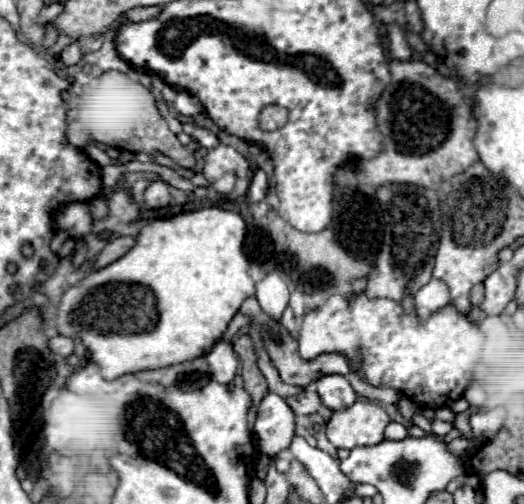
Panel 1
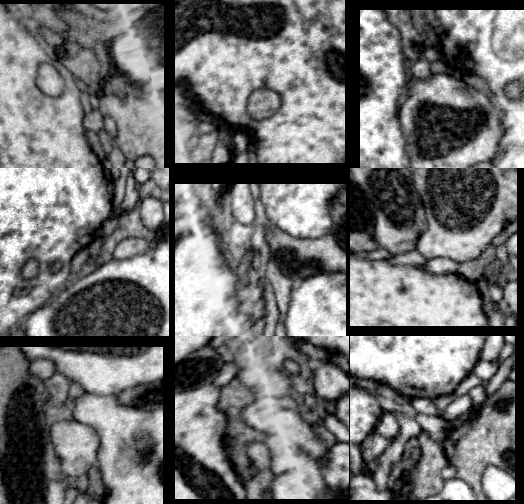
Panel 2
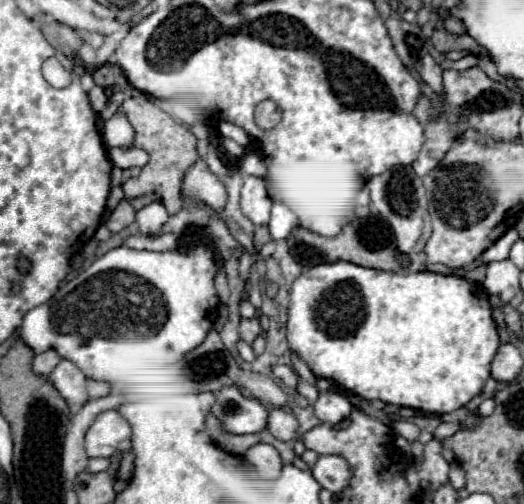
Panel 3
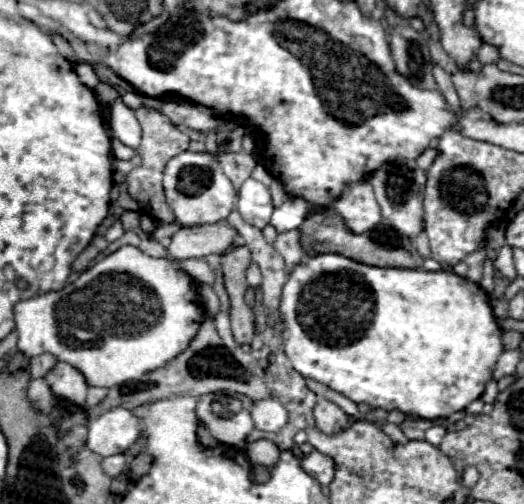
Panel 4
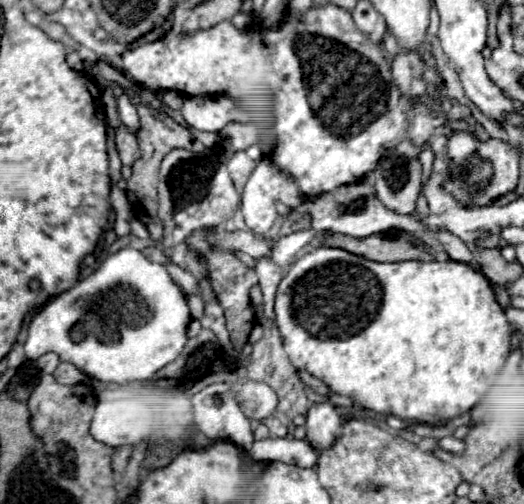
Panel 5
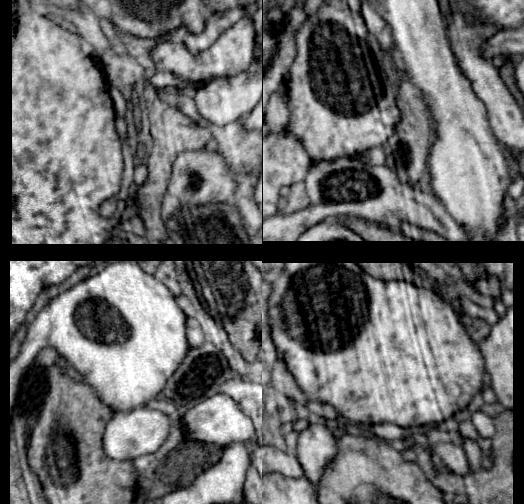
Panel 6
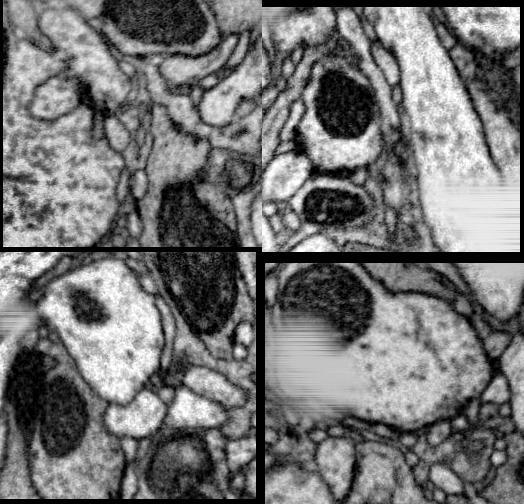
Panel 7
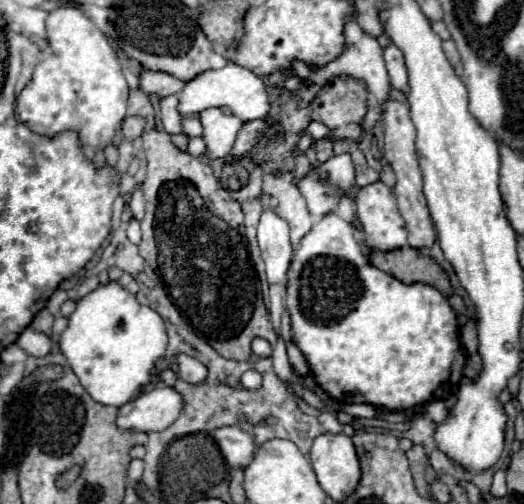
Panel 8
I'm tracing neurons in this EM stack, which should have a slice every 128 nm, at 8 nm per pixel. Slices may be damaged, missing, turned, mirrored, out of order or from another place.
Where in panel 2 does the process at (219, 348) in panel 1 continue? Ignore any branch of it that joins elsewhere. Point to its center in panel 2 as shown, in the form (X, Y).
(227, 372)

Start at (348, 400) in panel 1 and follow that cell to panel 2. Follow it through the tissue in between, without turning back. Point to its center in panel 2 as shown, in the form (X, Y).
(331, 382)

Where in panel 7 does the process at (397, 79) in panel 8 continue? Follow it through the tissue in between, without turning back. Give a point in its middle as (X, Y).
(384, 60)

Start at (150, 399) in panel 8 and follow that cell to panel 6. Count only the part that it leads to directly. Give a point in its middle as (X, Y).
(136, 434)

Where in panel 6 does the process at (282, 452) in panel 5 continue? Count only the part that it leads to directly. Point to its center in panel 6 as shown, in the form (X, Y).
(264, 459)

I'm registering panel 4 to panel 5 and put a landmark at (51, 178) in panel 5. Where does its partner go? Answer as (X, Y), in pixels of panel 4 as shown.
(56, 188)

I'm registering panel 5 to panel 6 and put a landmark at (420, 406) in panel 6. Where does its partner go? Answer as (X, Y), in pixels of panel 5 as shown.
(434, 395)

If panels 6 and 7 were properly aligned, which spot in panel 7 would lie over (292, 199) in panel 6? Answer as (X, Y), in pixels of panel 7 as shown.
(282, 223)

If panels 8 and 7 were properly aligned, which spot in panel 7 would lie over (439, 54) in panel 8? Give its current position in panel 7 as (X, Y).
(436, 58)

